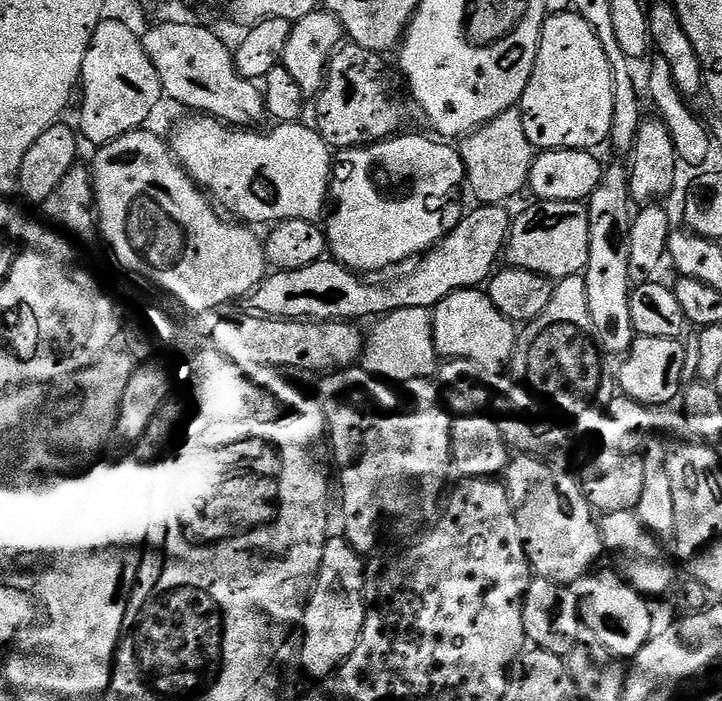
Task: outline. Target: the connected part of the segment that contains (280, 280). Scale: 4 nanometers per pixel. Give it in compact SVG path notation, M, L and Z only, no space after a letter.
M484 204L481 208L474 209L469 216L468 213L461 215L455 228L443 240L439 240L432 249L419 257L418 262L411 265L413 268L405 276L390 281L388 288L384 284L371 284L368 278L361 278L353 269L346 267L345 264L339 264L331 258L321 258L315 260L310 266L302 266L301 268L269 271L264 281L256 287L254 293L255 311L259 312L261 316L273 316L283 320L310 320L313 322L347 320L356 322L366 319L367 316L379 318L386 312L402 310L403 308L431 310L451 292L457 292L463 288L480 288L493 275L494 269L497 267L497 265L495 266L496 259L499 256L501 259L502 253L505 251L512 222L513 217L508 216L507 210L499 208L496 204Z

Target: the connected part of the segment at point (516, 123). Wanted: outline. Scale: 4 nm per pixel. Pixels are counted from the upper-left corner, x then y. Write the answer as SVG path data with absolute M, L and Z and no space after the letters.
M519 111L503 112L459 141L467 187L476 192L520 192L528 188L534 149L526 138Z

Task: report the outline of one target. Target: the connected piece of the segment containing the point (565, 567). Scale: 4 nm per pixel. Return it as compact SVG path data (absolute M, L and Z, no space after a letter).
M516 454L509 459L508 470L503 473L502 480L512 499L512 509L518 518L518 530L522 530L522 546L532 564L533 573L539 579L572 586L599 565L596 563L599 562L600 556L605 555L604 543L600 537L600 526L594 509L585 498L579 479L552 464L555 463L544 458Z

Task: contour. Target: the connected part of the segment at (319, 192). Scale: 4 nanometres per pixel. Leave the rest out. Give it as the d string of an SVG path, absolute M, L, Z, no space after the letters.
M185 116L170 135L172 154L205 193L220 199L237 221L248 226L282 220L316 222L325 215L330 204L334 152L315 127L297 122L277 123L269 132L233 130L215 116Z

